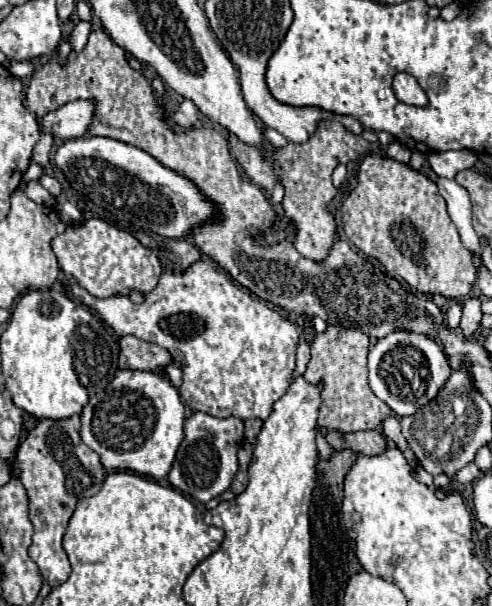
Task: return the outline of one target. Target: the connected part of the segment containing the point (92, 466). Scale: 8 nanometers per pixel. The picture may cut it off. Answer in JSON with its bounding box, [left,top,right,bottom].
[16,415,104,587]

